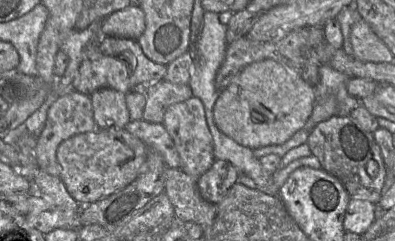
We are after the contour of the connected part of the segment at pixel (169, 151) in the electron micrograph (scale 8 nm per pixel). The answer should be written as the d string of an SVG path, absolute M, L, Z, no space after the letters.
M143 119L130 121L125 129L147 147L158 151L163 157L167 167L181 169L181 160L174 142L163 123L150 123Z

